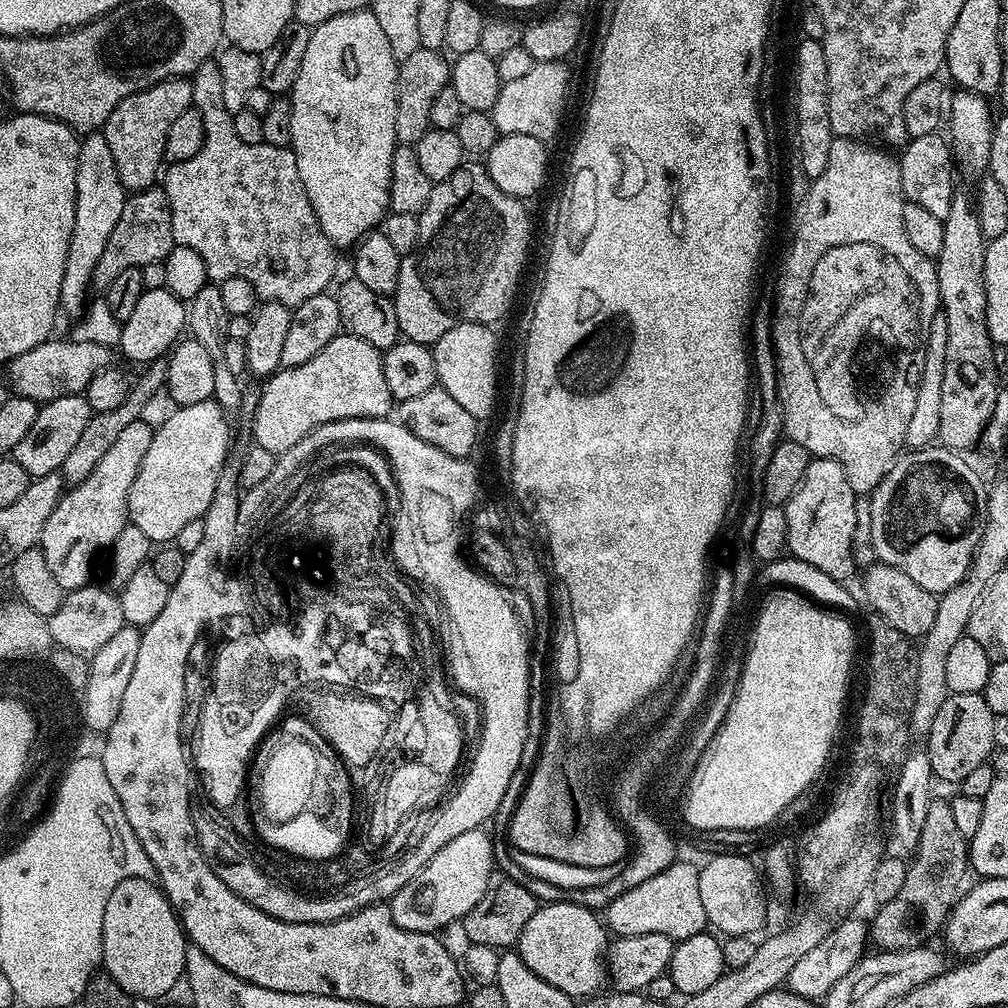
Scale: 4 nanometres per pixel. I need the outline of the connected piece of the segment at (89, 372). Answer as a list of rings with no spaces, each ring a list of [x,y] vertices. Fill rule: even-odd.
[[[49,338],[44,344],[34,346],[34,350],[26,350],[26,354],[8,361],[6,380],[15,395],[25,396],[37,402],[75,396],[83,393],[94,374],[109,367],[110,350],[106,346],[98,346],[94,342],[78,342],[71,338],[56,339]]]

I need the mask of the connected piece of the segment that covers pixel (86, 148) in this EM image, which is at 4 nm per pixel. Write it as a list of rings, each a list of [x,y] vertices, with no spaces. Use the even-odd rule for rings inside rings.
[[[103,131],[87,133],[80,140],[80,153],[76,167],[76,205],[74,206],[74,234],[70,234],[70,250],[66,250],[66,270],[62,274],[60,291],[60,312],[63,315],[79,318],[83,316],[89,303],[94,266],[106,250],[106,241],[118,217],[122,215],[122,206],[126,199],[126,190],[122,178],[118,178],[118,166],[114,164],[114,154],[106,142]]]

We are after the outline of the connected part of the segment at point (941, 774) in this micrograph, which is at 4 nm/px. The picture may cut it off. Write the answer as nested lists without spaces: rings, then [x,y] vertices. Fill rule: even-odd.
[[[981,693],[949,694],[946,702],[942,702],[942,710],[938,710],[938,714],[934,717],[934,726],[930,726],[926,737],[928,743],[926,751],[930,758],[933,777],[937,781],[959,782],[977,766],[989,763],[997,747],[996,724],[998,724],[998,717],[992,713],[990,706],[986,706]]]

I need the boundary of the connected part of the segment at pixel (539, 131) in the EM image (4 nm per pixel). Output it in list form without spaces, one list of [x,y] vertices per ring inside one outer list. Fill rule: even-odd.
[[[564,60],[536,62],[523,78],[500,85],[498,102],[494,102],[490,113],[500,136],[530,134],[530,138],[545,142],[555,138],[560,128],[560,119],[564,116],[564,103],[568,100],[566,65]]]

